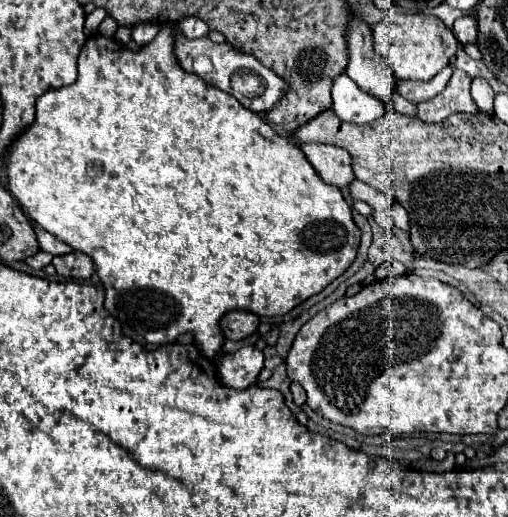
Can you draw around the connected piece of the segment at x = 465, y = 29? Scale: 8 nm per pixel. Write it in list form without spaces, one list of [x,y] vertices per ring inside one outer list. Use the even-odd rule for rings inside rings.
[[[462,16],[462,18],[456,20],[454,34],[462,44],[474,44],[476,42],[476,32],[478,32],[476,28],[478,28],[478,24],[472,16]]]

